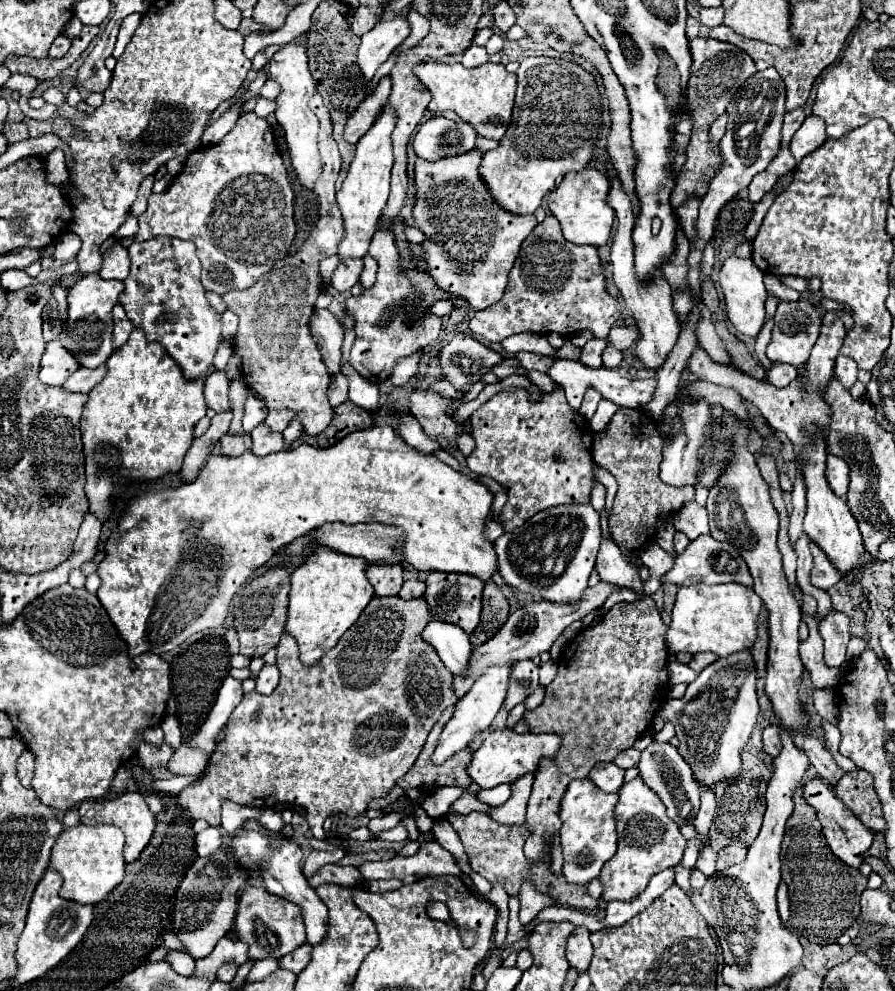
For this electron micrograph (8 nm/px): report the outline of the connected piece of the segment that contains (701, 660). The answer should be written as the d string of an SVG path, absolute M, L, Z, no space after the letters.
M697 653L697 655L693 655L693 659L691 659L691 667L693 667L693 671L697 671L697 673L701 673L707 665L711 665L713 661L717 659L717 655L713 655L713 653Z

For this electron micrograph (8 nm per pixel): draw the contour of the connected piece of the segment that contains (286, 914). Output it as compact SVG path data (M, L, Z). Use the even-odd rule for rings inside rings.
M247 887L239 901L239 913L235 919L233 939L239 939L249 945L251 959L283 957L307 941L301 909L295 907L295 903L289 903L287 899L267 893L263 887Z

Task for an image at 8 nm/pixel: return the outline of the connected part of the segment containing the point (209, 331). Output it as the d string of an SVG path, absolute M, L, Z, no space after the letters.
M153 237L129 245L131 273L125 279L125 291L119 295L127 319L145 331L147 343L161 343L181 367L185 381L207 379L213 357L221 343L221 315L209 305L199 281L201 263L191 241L173 237Z

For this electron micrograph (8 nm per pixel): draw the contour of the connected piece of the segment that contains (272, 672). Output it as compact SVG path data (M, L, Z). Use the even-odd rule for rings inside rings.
M265 665L261 669L261 673L259 673L259 677L257 677L257 689L255 691L263 693L263 695L269 695L277 687L277 683L279 683L279 669L277 669L277 665Z

